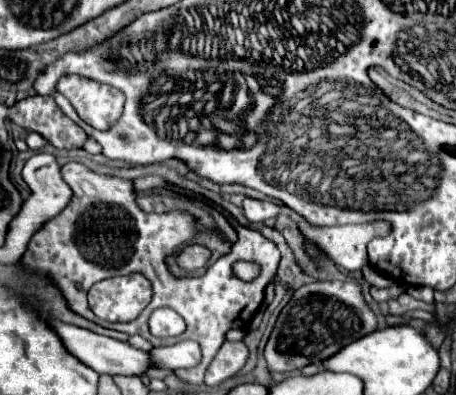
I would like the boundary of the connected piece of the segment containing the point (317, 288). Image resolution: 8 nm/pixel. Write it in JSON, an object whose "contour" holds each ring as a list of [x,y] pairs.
{"contour":[[[311,282],[311,284],[297,288],[291,300],[281,310],[277,318],[277,326],[275,326],[277,338],[269,338],[267,348],[265,348],[265,360],[271,372],[297,372],[307,364],[321,364],[323,360],[339,352],[343,346],[355,342],[357,338],[363,338],[365,334],[371,334],[373,330],[377,330],[377,316],[367,308],[357,284],[353,282]]]}

